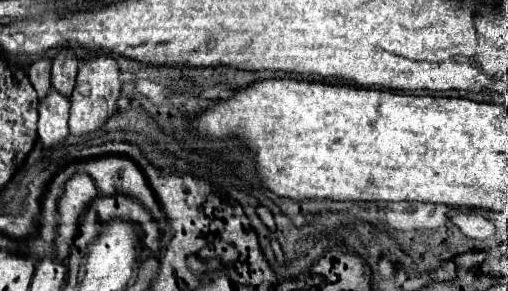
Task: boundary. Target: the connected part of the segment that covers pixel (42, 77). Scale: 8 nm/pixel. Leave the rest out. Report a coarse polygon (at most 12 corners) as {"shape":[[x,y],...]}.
{"shape":[[37,60],[29,80],[39,96],[51,90],[51,60]]}

